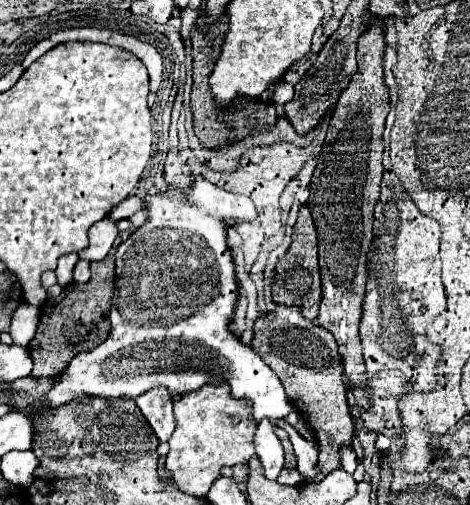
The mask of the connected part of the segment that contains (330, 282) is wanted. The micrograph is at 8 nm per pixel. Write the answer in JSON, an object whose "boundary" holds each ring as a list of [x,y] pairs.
{"boundary":[[[374,20],[372,26],[358,40],[358,72],[352,76],[350,86],[342,92],[340,102],[330,118],[328,134],[322,146],[322,154],[318,158],[318,166],[314,170],[310,182],[310,198],[308,208],[312,212],[316,230],[318,230],[318,246],[320,246],[320,274],[322,274],[322,304],[318,324],[332,332],[338,342],[338,350],[342,354],[342,362],[346,368],[346,376],[356,384],[364,386],[364,358],[360,348],[360,314],[362,300],[366,292],[366,254],[372,242],[372,224],[374,224],[374,206],[380,198],[380,180],[382,180],[382,132],[384,122],[390,112],[388,104],[388,88],[384,86],[384,70],[382,70],[382,54],[384,54],[384,26],[380,20]]]}

